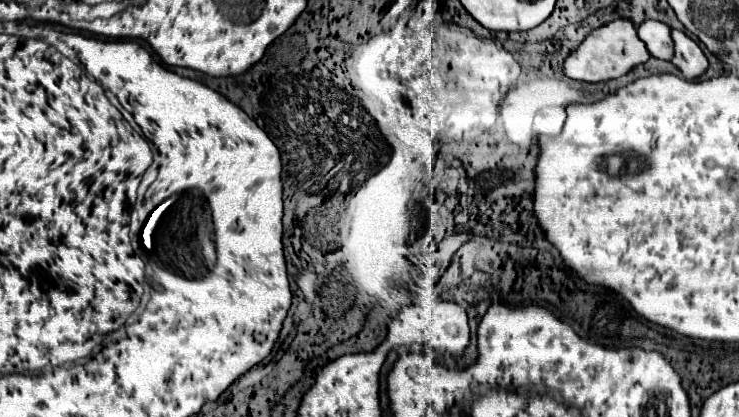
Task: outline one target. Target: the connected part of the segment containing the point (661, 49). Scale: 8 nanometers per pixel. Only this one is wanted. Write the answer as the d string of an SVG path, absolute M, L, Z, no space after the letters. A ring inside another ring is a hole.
M643 21L637 29L637 37L645 43L647 51L655 59L669 61L673 55L673 41L671 29L659 21Z

